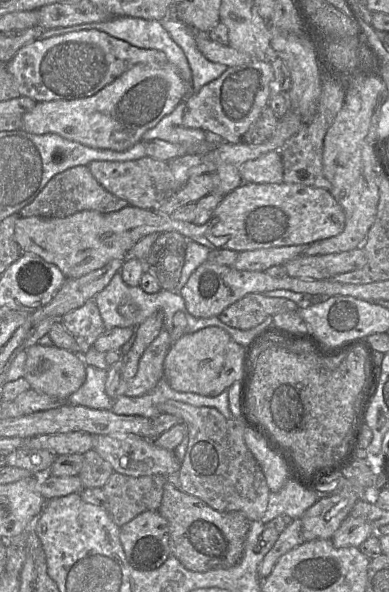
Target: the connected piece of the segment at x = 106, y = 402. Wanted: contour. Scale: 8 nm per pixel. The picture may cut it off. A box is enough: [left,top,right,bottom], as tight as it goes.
[66,366,114,410]

